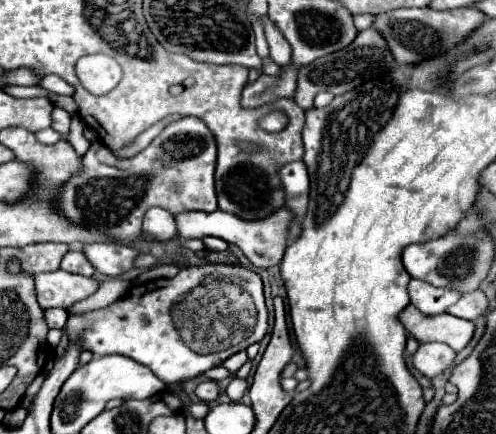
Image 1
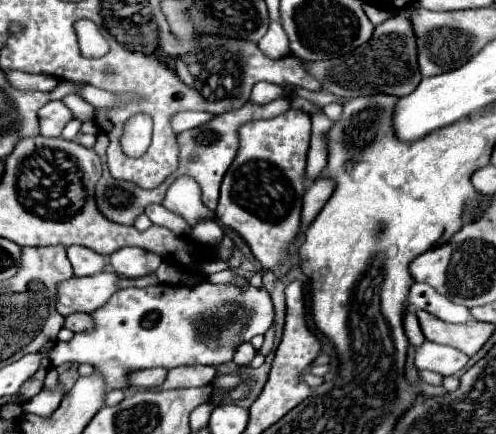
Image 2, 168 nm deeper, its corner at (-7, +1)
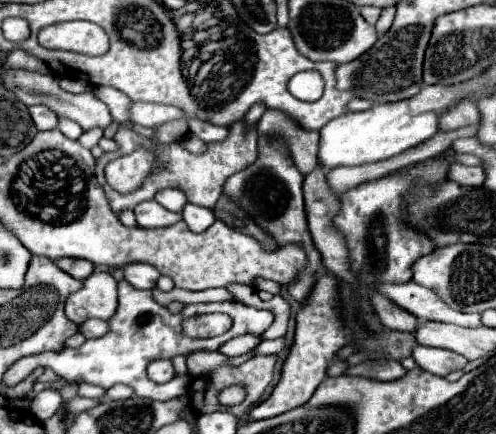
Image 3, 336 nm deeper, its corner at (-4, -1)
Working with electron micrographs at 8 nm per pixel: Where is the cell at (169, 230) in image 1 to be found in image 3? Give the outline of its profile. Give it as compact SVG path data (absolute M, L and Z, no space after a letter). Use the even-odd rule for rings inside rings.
M150 200L150 202L140 202L136 208L134 208L134 214L136 214L136 222L138 226L142 228L164 228L164 226L172 226L176 224L182 216L176 214L176 212L170 212L166 208L162 208L158 202Z

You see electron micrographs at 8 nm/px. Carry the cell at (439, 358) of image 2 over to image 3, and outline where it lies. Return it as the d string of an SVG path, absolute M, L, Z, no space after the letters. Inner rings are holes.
M416 346L412 352L412 358L422 370L428 370L430 374L436 376L446 376L454 370L462 370L466 366L466 358L450 352L450 350L440 350L440 348L428 348L428 346Z

